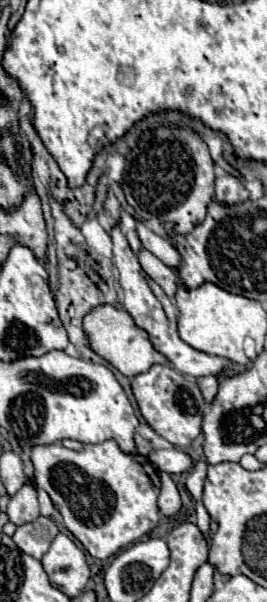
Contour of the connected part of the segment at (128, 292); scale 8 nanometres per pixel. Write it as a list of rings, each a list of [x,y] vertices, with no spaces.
[[[119,226],[113,228],[111,232],[111,238],[113,238],[113,266],[119,270],[119,284],[121,284],[121,290],[123,290],[123,296],[121,296],[121,304],[123,308],[127,310],[127,314],[133,318],[135,326],[143,328],[147,334],[149,334],[149,340],[151,344],[175,366],[175,370],[179,370],[181,374],[185,376],[207,376],[207,374],[217,374],[221,370],[225,370],[225,374],[235,374],[231,370],[231,362],[225,360],[225,358],[219,358],[219,356],[209,356],[205,352],[199,352],[195,348],[191,348],[189,344],[185,344],[179,334],[177,334],[177,306],[167,298],[167,294],[163,292],[163,288],[153,282],[145,272],[143,268],[139,266],[137,262],[137,256],[133,254],[133,250],[129,248],[129,242],[127,238],[121,234]]]

